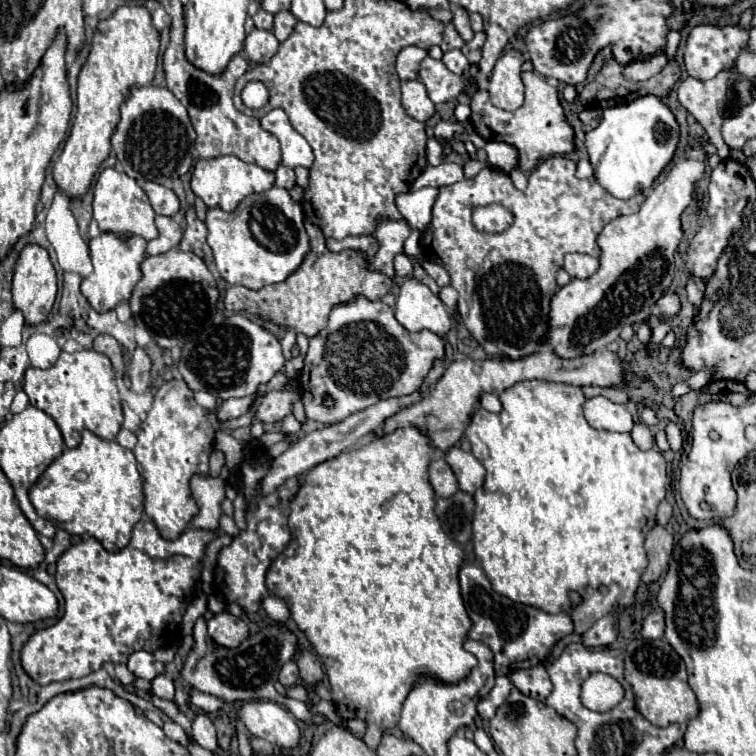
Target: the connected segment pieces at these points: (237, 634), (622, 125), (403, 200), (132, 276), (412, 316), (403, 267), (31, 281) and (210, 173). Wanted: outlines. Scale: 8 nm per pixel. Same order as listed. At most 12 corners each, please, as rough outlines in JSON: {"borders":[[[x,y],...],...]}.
{"borders":[[[229,612],[207,622],[219,646],[237,648],[249,636],[247,624]],[[657,96],[603,110],[587,132],[599,184],[649,188],[679,126]],[[437,188],[401,192],[395,204],[411,228],[425,230]],[[109,232],[89,242],[81,292],[97,312],[129,300],[147,240]],[[413,276],[397,294],[395,316],[409,332],[451,328],[441,298]],[[407,254],[395,258],[397,278],[407,278],[413,274],[413,264]],[[27,244],[13,274],[25,324],[49,318],[57,296],[45,248]],[[237,156],[195,164],[191,188],[231,212],[275,174]]]}

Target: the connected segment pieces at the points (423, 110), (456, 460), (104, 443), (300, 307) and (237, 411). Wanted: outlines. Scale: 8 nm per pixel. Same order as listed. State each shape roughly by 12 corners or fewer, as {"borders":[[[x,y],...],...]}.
{"borders":[[[421,80],[401,82],[403,106],[411,118],[427,122],[435,104]],[[459,446],[445,452],[459,490],[473,494],[483,486],[485,468]],[[83,432],[31,486],[41,518],[129,544],[143,514],[131,450]],[[307,220],[311,252],[285,282],[229,286],[247,312],[313,338],[355,296],[381,300],[393,280],[357,250],[335,254]],[[251,396],[225,400],[217,408],[219,420],[231,420],[247,414]]]}

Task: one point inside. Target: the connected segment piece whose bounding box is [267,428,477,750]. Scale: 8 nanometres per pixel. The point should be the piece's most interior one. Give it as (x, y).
(371, 578)

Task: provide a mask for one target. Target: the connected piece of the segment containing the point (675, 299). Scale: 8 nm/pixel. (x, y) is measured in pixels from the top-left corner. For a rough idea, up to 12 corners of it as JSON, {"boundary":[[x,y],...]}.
{"boundary":[[671,290],[655,304],[661,320],[679,312],[679,296]]}

